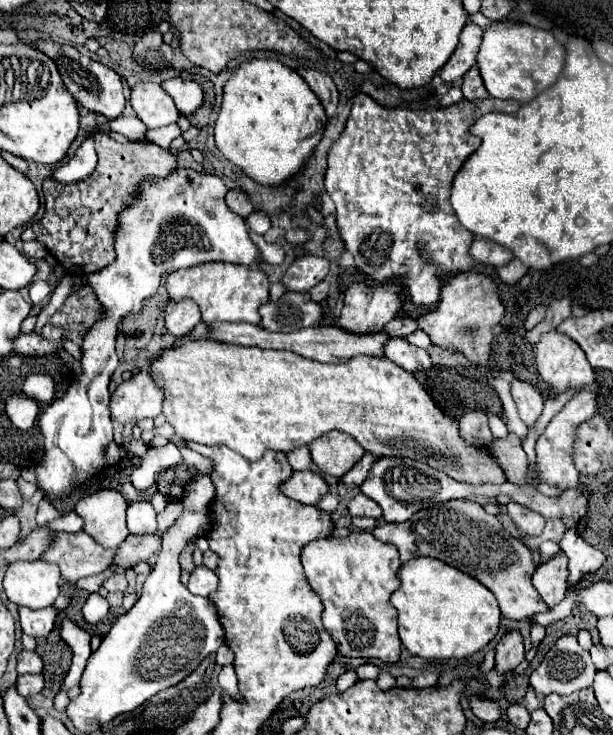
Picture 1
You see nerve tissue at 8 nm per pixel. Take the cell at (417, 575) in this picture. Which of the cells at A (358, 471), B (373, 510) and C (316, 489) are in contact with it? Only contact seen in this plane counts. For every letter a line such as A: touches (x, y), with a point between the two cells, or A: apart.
A: apart
B: apart
C: apart

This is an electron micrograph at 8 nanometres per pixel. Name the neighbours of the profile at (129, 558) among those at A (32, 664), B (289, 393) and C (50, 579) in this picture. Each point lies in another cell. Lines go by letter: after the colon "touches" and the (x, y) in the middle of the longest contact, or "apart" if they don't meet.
A: apart
B: apart
C: apart

